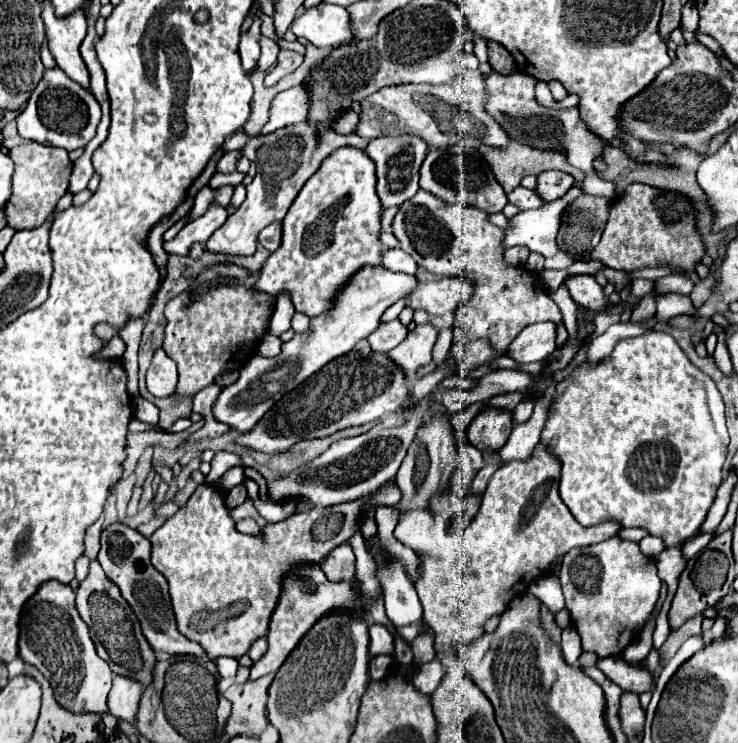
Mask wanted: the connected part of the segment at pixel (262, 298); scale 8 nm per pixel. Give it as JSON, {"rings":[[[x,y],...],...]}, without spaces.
{"rings":[[[224,264],[212,270],[204,270],[200,278],[196,278],[196,284],[188,288],[188,292],[182,292],[172,302],[168,302],[166,308],[166,338],[164,338],[164,350],[166,354],[178,364],[178,394],[190,394],[194,396],[202,388],[214,382],[218,374],[240,370],[242,364],[250,360],[250,356],[256,350],[256,340],[260,340],[266,334],[268,320],[274,312],[274,300],[268,294],[258,294],[252,290],[250,274],[244,268]]]}

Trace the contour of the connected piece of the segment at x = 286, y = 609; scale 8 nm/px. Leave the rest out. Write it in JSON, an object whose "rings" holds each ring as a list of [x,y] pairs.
{"rings":[[[356,533],[348,541],[352,546],[353,552],[356,557],[354,578],[356,580],[344,580],[344,582],[330,582],[324,572],[320,570],[320,566],[310,566],[310,568],[296,568],[292,570],[286,578],[284,578],[284,584],[282,584],[282,594],[280,594],[280,600],[278,600],[278,606],[272,614],[272,620],[270,620],[270,630],[268,630],[268,652],[258,660],[254,662],[252,670],[250,670],[250,678],[248,680],[256,680],[264,674],[270,674],[270,672],[276,672],[286,656],[298,646],[300,638],[322,618],[322,616],[328,616],[330,612],[336,612],[336,610],[342,610],[342,612],[348,612],[348,614],[354,614],[358,612],[360,614],[366,614],[368,608],[372,606],[372,602],[382,594],[382,586],[380,586],[380,580],[376,578],[376,564],[372,560],[372,556],[368,554],[366,550],[365,541],[362,533]]]}

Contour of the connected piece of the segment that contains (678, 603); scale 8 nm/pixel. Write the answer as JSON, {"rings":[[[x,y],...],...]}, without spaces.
{"rings":[[[692,564],[686,566],[686,570],[680,576],[680,584],[676,590],[676,596],[672,600],[672,608],[668,612],[668,618],[672,622],[684,622],[696,614],[702,614],[706,608],[714,606],[720,596],[714,594],[702,594],[696,590],[690,574],[692,573]]]}

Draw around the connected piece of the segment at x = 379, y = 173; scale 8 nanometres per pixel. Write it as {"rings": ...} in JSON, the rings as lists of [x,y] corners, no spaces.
{"rings":[[[400,136],[400,138],[376,138],[370,140],[366,148],[368,158],[376,166],[376,194],[382,202],[382,208],[400,206],[406,200],[410,200],[418,192],[418,170],[426,156],[426,144],[416,136]]]}

